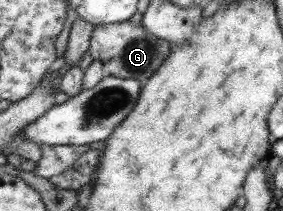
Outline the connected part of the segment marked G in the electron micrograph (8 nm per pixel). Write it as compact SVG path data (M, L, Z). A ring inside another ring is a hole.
M129 21L97 25L90 35L90 52L93 60L99 60L104 70L104 76L115 78L132 78L144 84L159 68L162 61L170 54L172 45L162 38L148 34L139 23Z

